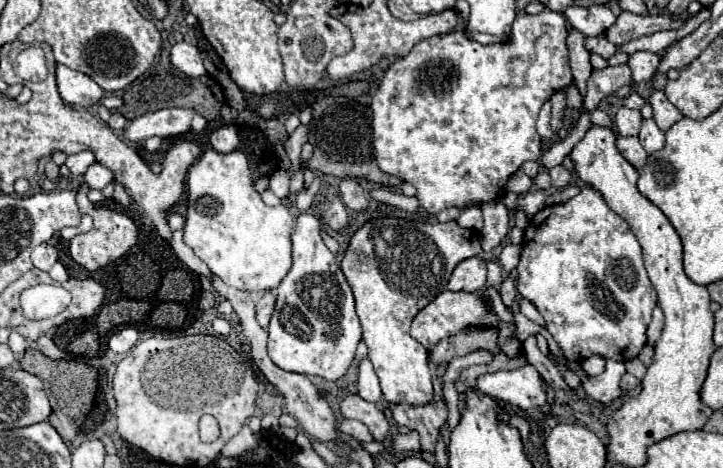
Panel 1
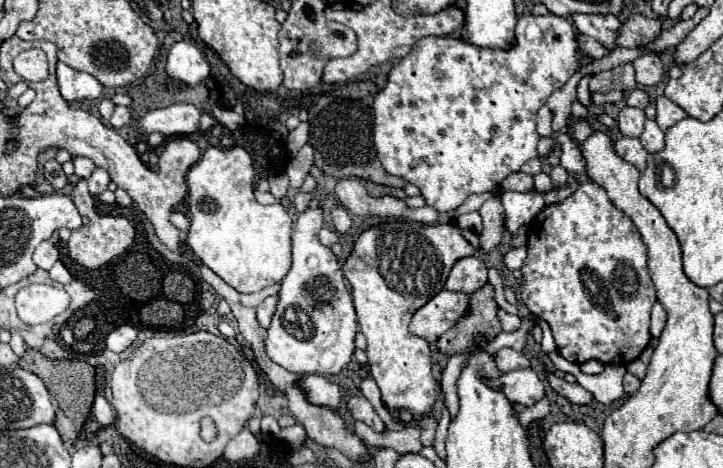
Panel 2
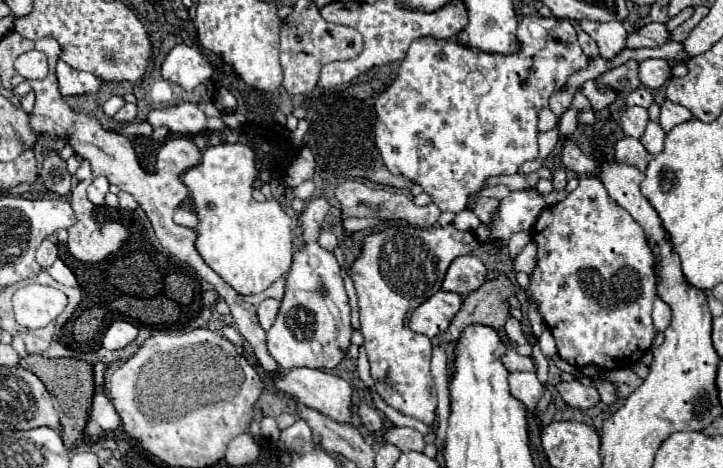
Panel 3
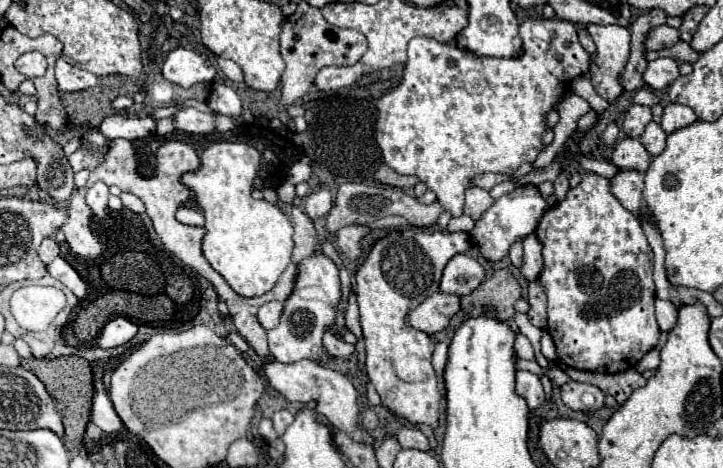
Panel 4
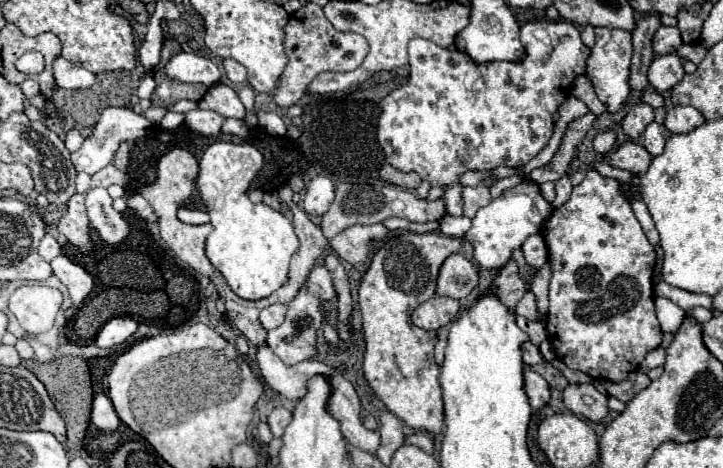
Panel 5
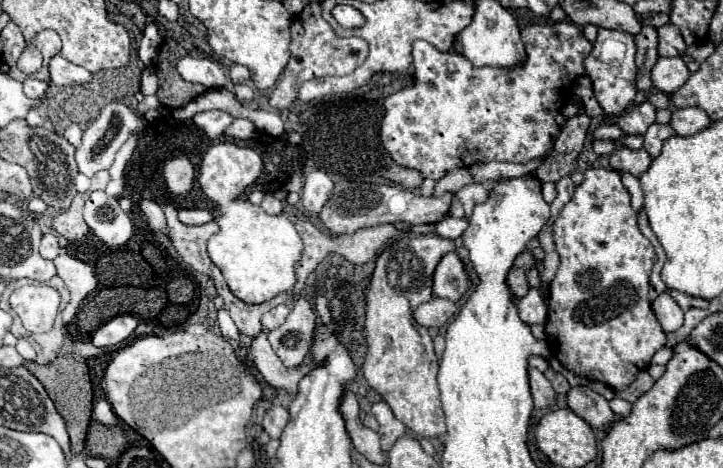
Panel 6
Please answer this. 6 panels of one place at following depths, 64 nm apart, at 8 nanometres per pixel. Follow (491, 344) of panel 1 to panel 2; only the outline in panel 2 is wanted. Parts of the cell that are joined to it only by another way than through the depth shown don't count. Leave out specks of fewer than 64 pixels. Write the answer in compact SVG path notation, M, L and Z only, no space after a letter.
M490 284L470 294L470 312L462 316L462 320L458 320L450 332L438 338L438 352L446 356L470 352L476 346L478 336L494 340L502 330L496 318L496 310L498 304L494 300L494 290Z

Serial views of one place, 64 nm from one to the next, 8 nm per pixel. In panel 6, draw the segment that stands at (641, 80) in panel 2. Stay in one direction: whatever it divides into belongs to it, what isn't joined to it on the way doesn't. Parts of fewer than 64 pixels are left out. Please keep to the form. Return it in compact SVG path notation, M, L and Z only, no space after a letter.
M680 56L658 58L656 66L652 68L652 84L666 94L676 92L688 80L688 76L690 72Z

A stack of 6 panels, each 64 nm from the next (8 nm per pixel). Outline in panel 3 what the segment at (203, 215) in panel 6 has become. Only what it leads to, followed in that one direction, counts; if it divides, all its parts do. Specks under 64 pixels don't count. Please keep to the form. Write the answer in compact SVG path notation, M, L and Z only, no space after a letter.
M178 208L174 214L174 222L180 226L186 226L186 228L194 228L198 224L198 218L194 212L190 212L186 208Z

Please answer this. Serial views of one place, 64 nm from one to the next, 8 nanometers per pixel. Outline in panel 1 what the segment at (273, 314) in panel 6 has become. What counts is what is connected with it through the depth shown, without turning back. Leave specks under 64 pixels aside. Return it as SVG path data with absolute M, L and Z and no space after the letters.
M266 292L260 302L256 304L256 320L258 324L266 330L268 328L268 322L270 322L270 316L272 316L272 310L274 310L274 302L276 302L276 296L274 292Z

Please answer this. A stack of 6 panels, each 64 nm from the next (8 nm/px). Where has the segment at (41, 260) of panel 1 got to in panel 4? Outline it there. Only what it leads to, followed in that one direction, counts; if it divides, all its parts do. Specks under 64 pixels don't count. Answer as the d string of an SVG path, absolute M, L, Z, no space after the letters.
M46 238L46 240L40 244L40 248L38 248L38 256L40 256L40 260L42 260L46 266L48 266L58 254L60 254L58 244L56 244L52 238Z

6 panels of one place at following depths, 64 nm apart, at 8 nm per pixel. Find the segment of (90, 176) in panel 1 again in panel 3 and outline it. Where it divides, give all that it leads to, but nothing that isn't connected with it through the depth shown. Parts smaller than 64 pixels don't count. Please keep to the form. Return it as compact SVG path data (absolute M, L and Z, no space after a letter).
M98 176L98 178L94 178L94 182L90 184L90 188L88 188L88 198L90 198L90 202L92 204L104 204L104 194L108 192L108 180L106 180L106 176Z

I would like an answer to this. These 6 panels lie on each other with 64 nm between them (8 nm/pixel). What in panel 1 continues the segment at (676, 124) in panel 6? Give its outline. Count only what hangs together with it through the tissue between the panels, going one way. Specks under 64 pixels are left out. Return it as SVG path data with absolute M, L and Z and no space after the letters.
M652 90L650 98L648 98L652 110L654 110L654 120L658 124L660 130L668 130L674 122L678 122L682 118L682 114L676 110L676 106L672 102L668 102L666 94L662 90Z

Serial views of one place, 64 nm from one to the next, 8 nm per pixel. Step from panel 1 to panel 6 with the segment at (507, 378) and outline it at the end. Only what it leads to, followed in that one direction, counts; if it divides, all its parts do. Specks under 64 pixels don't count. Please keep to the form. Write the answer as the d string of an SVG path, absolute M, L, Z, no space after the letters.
M528 368L528 378L530 378L530 390L532 390L532 398L534 398L534 408L548 408L554 402L554 390L550 386L550 382L546 380L546 376L536 370L536 368Z

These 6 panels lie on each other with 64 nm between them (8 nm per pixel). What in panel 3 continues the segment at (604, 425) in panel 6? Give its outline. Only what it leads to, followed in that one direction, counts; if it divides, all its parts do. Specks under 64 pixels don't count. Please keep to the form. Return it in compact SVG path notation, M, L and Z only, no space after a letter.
M578 380L558 382L556 390L572 408L592 408L600 400L600 396L598 396L598 392L594 388L584 386Z

